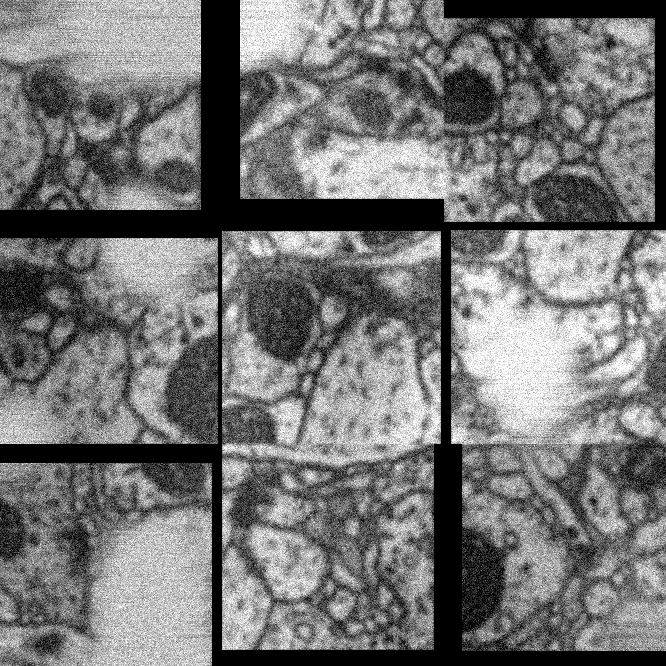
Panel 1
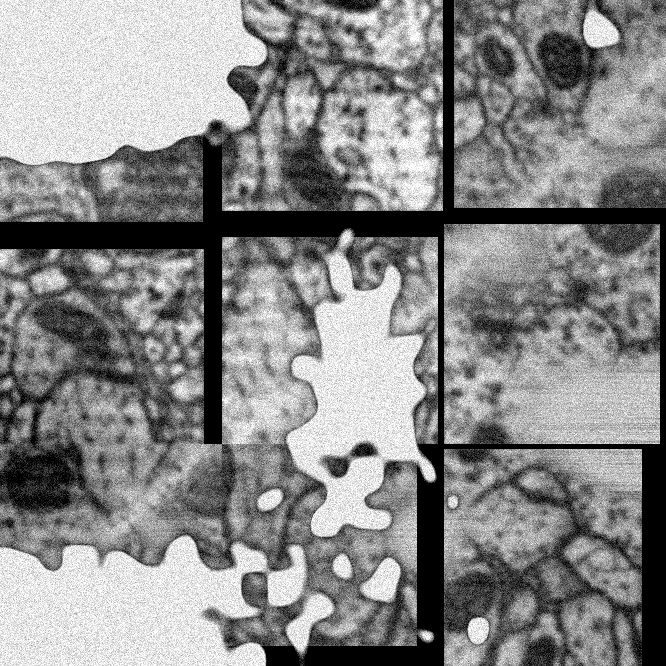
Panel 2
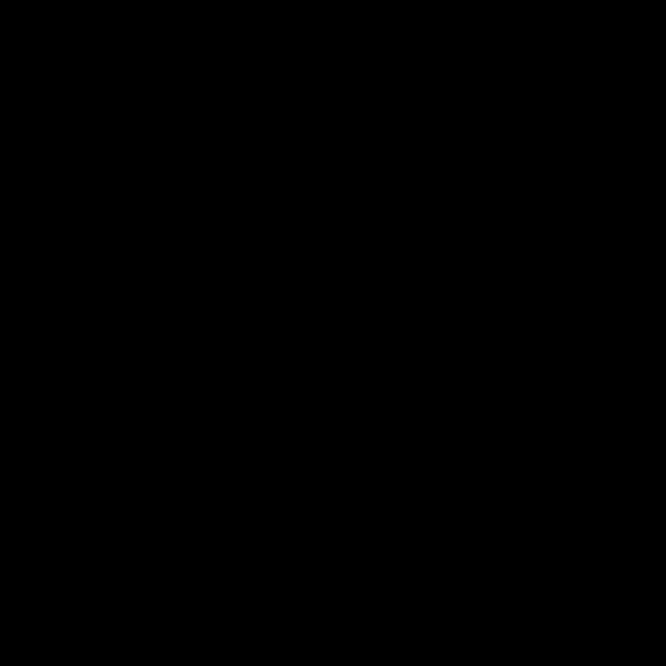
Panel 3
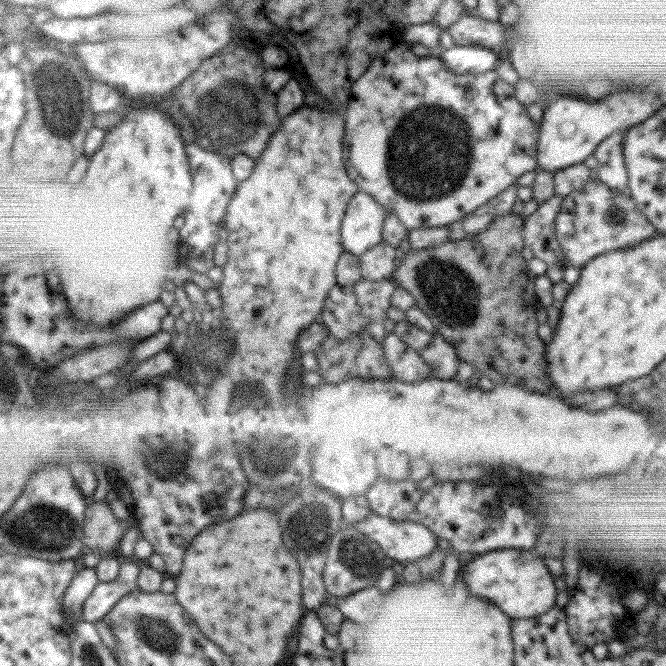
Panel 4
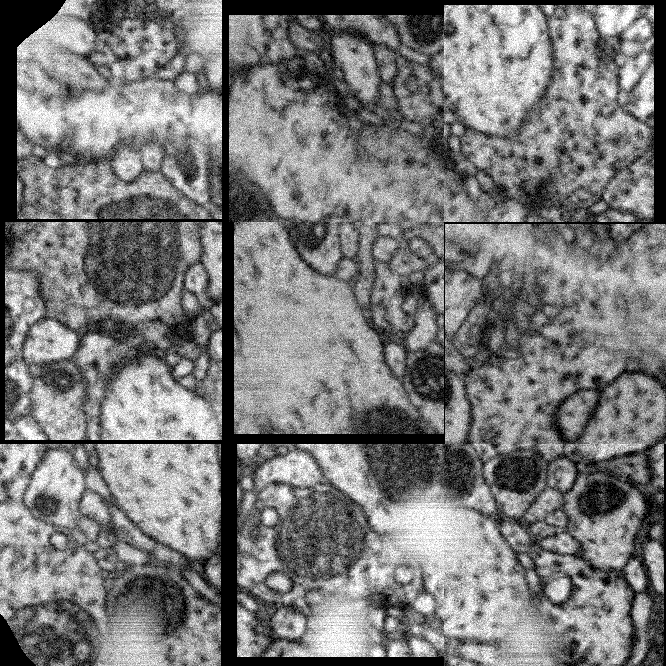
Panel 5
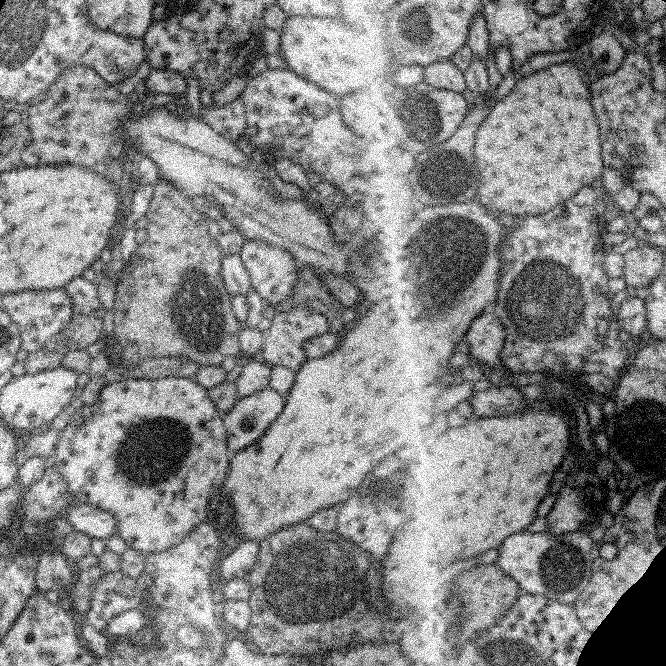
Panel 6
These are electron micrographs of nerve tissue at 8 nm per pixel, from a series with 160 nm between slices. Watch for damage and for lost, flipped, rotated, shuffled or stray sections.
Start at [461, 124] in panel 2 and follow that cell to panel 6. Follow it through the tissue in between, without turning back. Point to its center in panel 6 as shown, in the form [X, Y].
[32, 400]

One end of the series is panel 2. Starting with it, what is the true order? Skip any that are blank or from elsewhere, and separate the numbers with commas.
2, 5, 6, 4, 1

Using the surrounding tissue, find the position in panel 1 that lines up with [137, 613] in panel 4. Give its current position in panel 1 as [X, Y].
[557, 186]

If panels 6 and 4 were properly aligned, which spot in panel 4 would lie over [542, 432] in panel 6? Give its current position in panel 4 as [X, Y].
[82, 334]

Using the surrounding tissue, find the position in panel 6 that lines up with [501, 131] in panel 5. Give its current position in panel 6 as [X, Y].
[89, 209]

